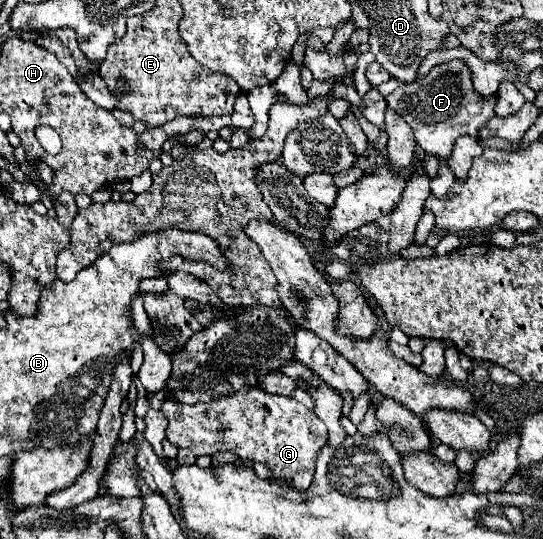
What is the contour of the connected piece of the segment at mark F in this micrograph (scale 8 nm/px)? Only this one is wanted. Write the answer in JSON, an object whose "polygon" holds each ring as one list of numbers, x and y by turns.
{"polygon":[[455,58,443,64,437,64,427,78,421,82,421,88,397,88,387,98,387,104,401,112,405,122,415,132,415,140,419,148,423,148,427,154,435,154,439,158,449,158,453,144,459,136,479,136,479,130,485,122,495,118,495,106,497,106,497,94,481,96,471,82,471,68]]}

